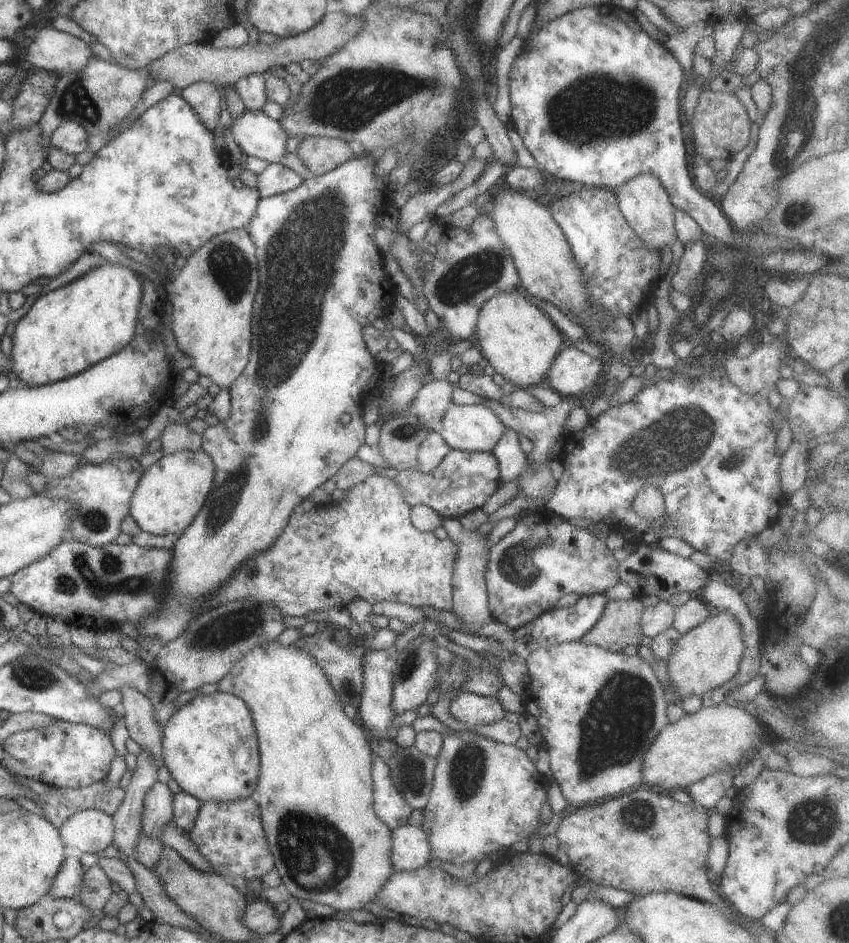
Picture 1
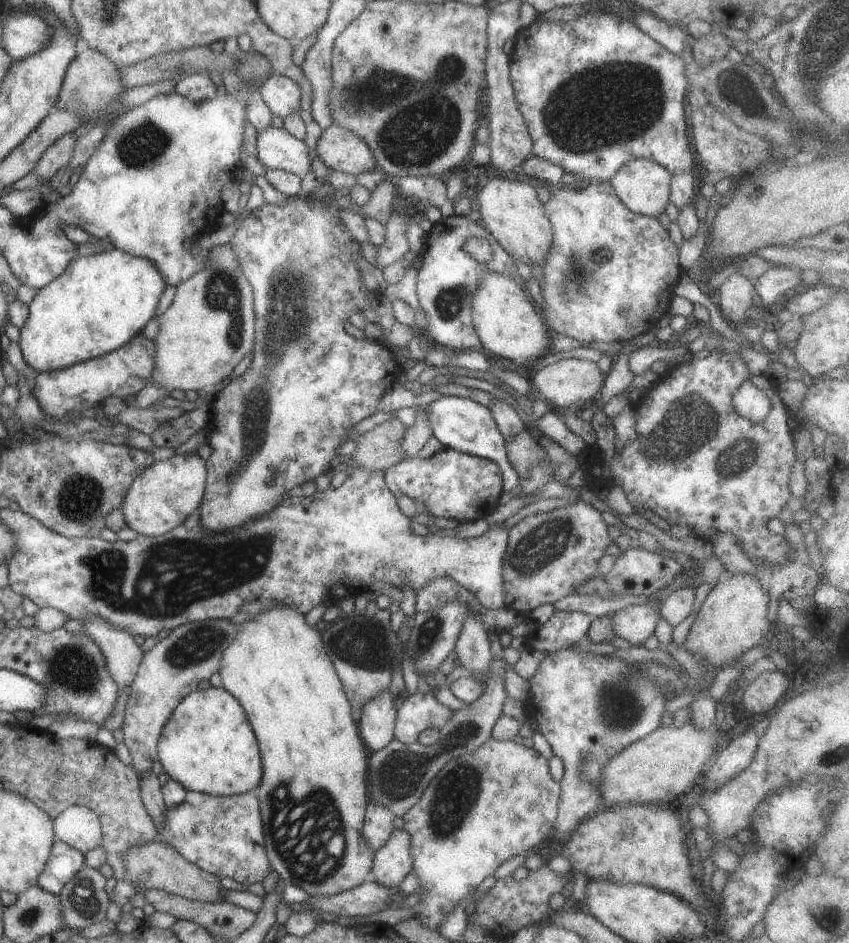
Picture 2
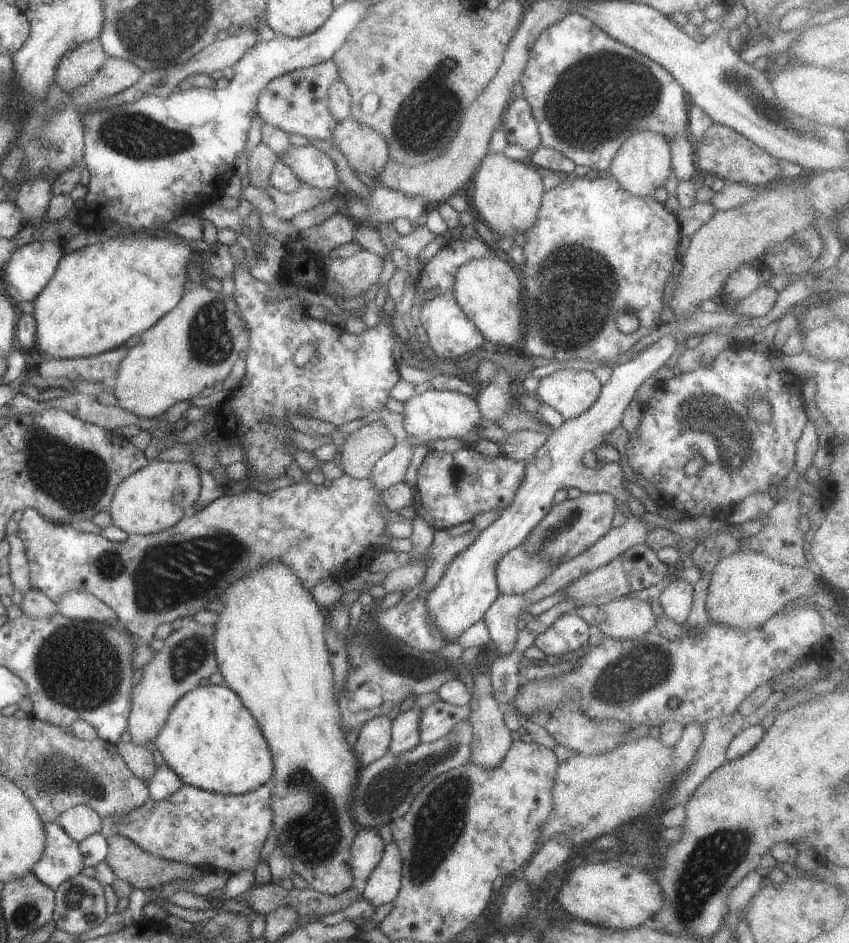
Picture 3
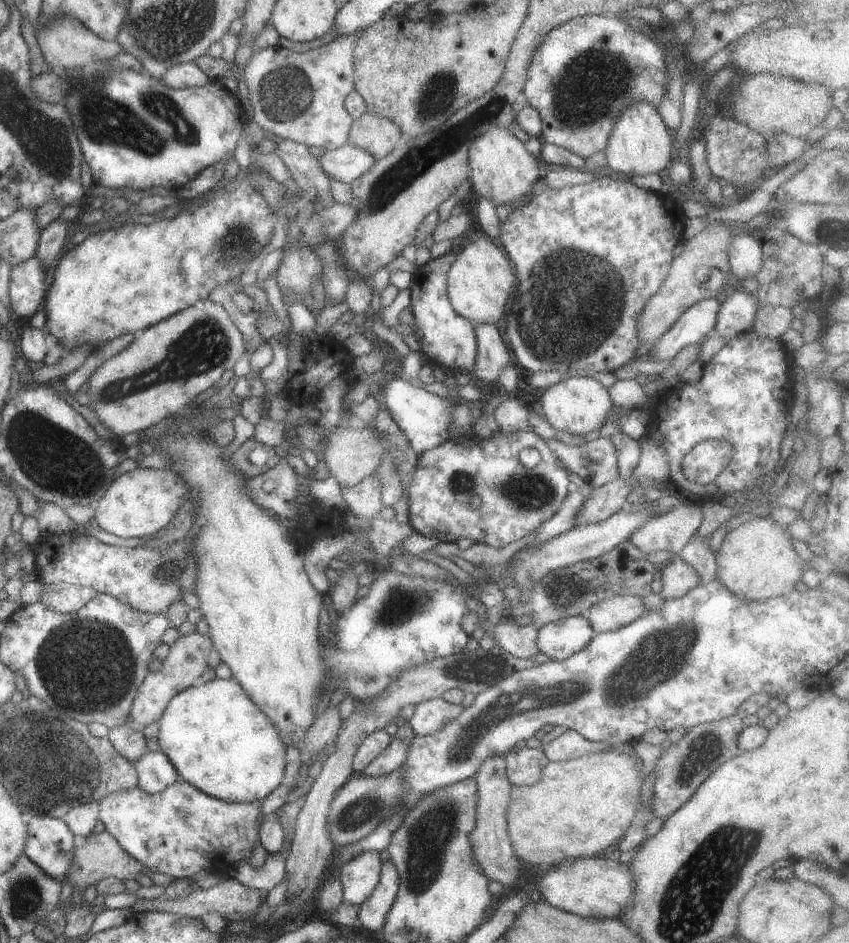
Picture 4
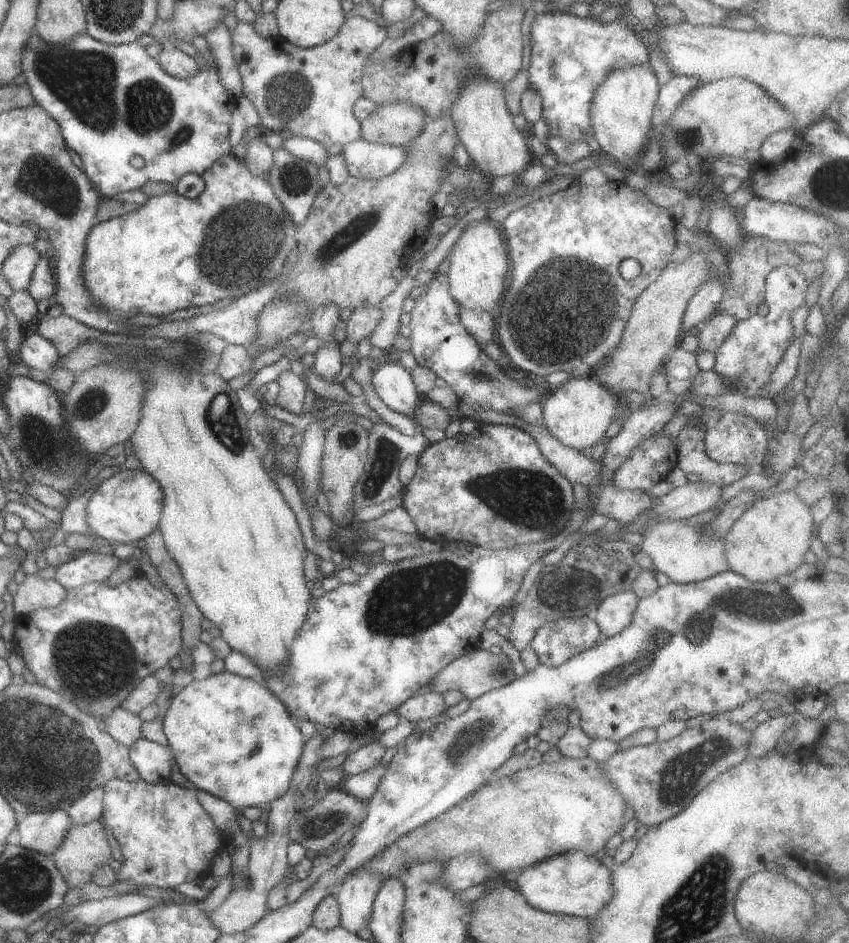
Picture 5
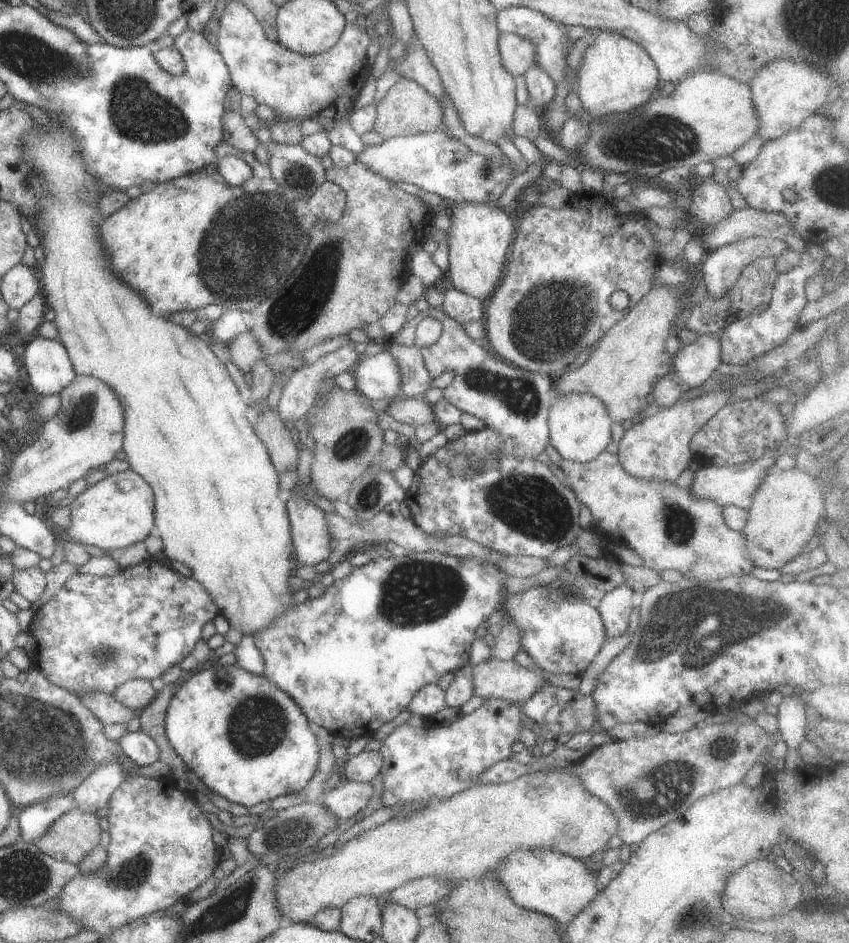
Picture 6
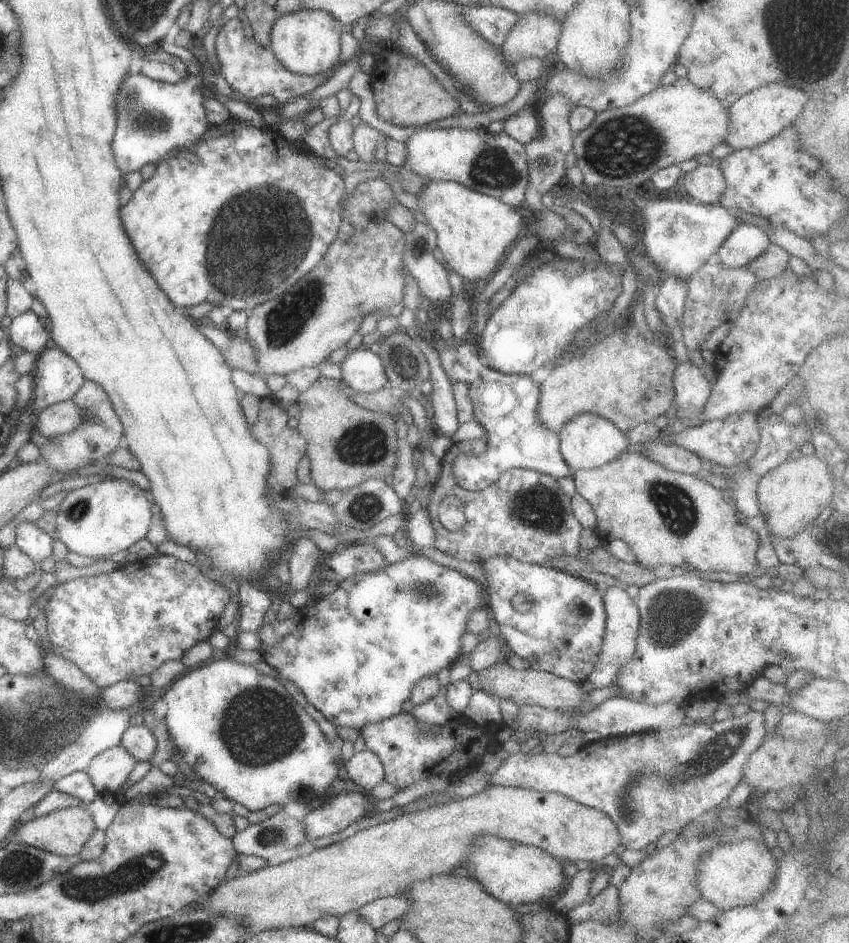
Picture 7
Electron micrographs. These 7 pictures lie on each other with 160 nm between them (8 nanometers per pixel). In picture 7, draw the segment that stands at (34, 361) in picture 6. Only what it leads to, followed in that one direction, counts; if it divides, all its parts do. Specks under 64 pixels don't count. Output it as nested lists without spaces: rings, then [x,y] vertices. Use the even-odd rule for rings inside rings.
[[[53,344],[37,354],[31,373],[33,404],[29,406],[37,412],[70,399],[85,381],[75,361]]]

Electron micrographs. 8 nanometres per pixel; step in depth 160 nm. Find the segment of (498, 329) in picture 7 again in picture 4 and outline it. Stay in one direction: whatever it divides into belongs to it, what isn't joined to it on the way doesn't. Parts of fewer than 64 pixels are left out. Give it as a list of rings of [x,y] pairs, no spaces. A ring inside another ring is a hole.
[[[599,172],[597,176],[586,183],[553,189],[543,188],[523,206],[509,213],[504,220],[499,222],[499,242],[501,242],[505,254],[507,254],[507,258],[514,268],[516,278],[513,292],[503,306],[505,308],[503,310],[505,334],[507,334],[507,342],[509,342],[509,348],[511,348],[515,362],[529,373],[555,370],[555,372],[565,375],[578,375],[582,370],[585,370],[585,372],[612,373],[633,360],[637,356],[637,323],[640,312],[648,298],[665,280],[670,262],[673,260],[671,250],[681,242],[684,218],[680,203],[672,195],[642,189],[632,184],[628,179],[615,178],[614,175],[605,175],[603,172]]]

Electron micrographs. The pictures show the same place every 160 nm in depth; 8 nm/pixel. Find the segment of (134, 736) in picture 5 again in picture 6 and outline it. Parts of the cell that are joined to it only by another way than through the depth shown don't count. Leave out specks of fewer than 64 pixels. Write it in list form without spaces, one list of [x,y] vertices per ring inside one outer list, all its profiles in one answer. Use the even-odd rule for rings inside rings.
[[[90,691],[80,695],[79,700],[95,715],[95,718],[105,724],[122,724],[137,716],[130,708],[119,704],[111,695]]]

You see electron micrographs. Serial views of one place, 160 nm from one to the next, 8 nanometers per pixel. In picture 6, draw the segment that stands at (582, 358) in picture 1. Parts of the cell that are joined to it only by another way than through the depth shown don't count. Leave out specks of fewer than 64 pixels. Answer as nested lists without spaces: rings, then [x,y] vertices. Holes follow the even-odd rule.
[[[587,393],[557,395],[548,408],[548,443],[555,448],[561,459],[587,462],[605,450],[611,440],[611,422],[605,405],[597,397]]]

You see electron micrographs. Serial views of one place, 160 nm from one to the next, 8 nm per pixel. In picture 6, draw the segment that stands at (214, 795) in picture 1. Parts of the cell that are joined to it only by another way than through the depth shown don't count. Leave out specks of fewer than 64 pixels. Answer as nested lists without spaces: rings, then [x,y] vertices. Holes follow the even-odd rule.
[[[215,662],[209,668],[203,667],[203,670],[198,670],[190,678],[187,678],[187,680],[175,687],[173,696],[168,702],[164,718],[165,736],[172,749],[183,760],[186,769],[189,771],[192,770],[193,774],[205,784],[208,790],[215,792],[215,794],[222,796],[229,802],[241,804],[241,806],[245,806],[247,809],[260,802],[271,801],[277,798],[277,796],[297,793],[305,786],[307,780],[309,780],[316,769],[319,756],[319,746],[316,742],[316,736],[310,728],[311,724],[299,710],[299,707],[291,700],[291,697],[282,690],[279,690],[274,684],[267,682],[267,679],[262,674],[251,674],[240,669],[237,665],[222,666]]]

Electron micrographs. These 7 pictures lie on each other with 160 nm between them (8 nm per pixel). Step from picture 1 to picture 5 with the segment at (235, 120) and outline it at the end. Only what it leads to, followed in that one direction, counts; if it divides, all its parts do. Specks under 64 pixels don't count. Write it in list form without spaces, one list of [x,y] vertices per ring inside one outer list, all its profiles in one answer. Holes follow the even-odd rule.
[[[357,138],[343,145],[339,154],[348,176],[365,180],[391,174],[407,153],[406,145],[380,145]]]

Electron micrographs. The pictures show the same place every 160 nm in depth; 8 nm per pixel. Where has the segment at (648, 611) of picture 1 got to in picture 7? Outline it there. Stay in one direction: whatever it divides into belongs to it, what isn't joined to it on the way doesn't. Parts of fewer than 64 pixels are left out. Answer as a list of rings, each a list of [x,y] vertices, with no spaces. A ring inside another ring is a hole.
[[[619,584],[607,587],[607,590],[602,594],[602,603],[605,613],[602,643],[591,672],[581,682],[581,688],[584,693],[595,688],[611,685],[617,676],[617,671],[620,671],[620,668],[632,657],[635,650],[639,615],[633,599],[625,592],[625,587]]]

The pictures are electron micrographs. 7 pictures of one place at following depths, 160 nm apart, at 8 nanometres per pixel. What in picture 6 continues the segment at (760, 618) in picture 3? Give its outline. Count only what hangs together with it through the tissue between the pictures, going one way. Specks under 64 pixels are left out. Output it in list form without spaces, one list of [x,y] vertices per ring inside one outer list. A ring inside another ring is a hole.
[[[796,466],[789,470],[773,468],[756,486],[740,536],[745,540],[744,553],[752,562],[752,569],[779,570],[803,552],[809,539],[816,534],[818,518],[823,515],[823,499],[817,480]]]

